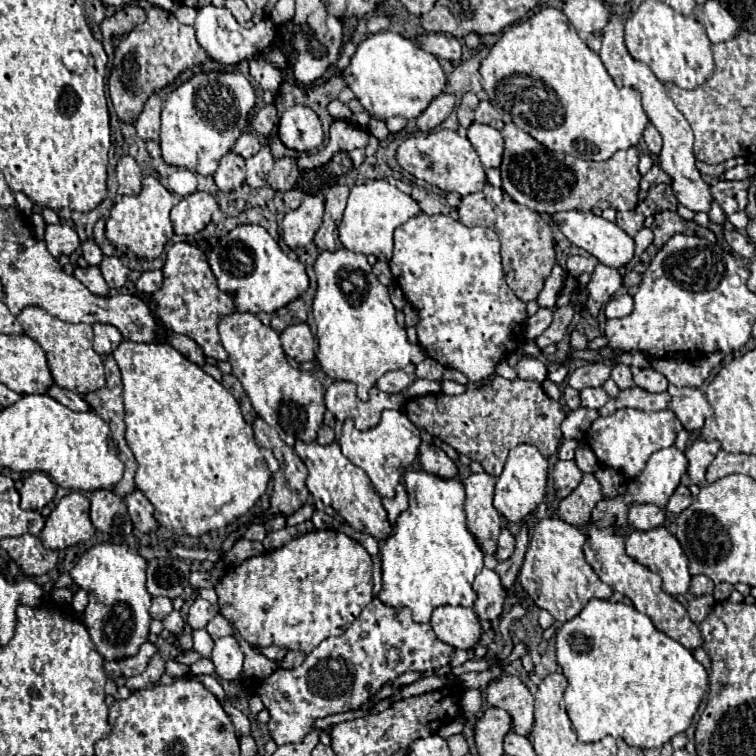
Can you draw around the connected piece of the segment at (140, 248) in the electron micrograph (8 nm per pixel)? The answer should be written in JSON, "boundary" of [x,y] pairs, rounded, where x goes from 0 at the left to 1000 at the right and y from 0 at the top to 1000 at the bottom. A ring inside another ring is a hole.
{"boundary":[[[188,235],[188,254],[183,259],[159,259],[148,272],[148,280],[140,291],[140,315],[161,333],[175,333],[183,341],[204,344],[214,336],[220,320],[230,312],[225,278],[238,267],[238,259],[220,251],[209,235]]]}

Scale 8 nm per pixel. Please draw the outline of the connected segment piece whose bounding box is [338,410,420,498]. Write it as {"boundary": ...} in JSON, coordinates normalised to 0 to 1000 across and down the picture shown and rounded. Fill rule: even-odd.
{"boundary":[[[508,542],[503,561],[489,569],[474,569],[466,556],[455,556],[455,569],[447,587],[452,593],[452,601],[487,627],[503,656],[521,659],[521,646],[553,601],[556,571],[532,542]]]}

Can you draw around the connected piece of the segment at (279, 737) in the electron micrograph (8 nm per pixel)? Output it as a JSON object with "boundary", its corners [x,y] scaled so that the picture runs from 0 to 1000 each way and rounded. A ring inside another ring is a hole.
{"boundary":[[[495,791],[452,841],[431,844],[405,868],[399,881],[389,886],[368,884],[344,905],[341,921],[357,939],[357,971],[365,984],[392,984],[413,966],[418,950],[474,939],[513,899],[540,886],[563,889],[593,881],[601,862],[598,854],[577,844],[569,825],[548,823],[540,804],[508,802]],[[439,873],[455,873],[458,878],[439,878]]]}

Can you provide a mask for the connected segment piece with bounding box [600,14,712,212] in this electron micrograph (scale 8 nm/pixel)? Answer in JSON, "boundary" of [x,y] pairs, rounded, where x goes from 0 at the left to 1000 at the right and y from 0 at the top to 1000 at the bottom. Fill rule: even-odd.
{"boundary":[[[807,19],[807,26],[804,26],[802,37],[799,37],[794,77],[796,77],[804,98],[812,103],[812,108],[817,114],[836,114],[836,116],[841,116],[849,124],[852,148],[857,151],[857,156],[868,167],[868,172],[876,177],[878,193],[876,193],[876,201],[873,201],[870,209],[873,209],[873,220],[878,222],[878,228],[889,233],[889,251],[892,251],[897,267],[905,270],[907,275],[918,278],[918,280],[926,280],[926,278],[937,280],[942,259],[939,259],[937,243],[926,235],[926,228],[918,220],[921,209],[918,209],[918,201],[915,201],[915,188],[918,188],[915,169],[907,161],[907,156],[897,148],[897,143],[892,140],[892,135],[881,124],[876,108],[862,98],[862,93],[854,85],[841,82],[831,71],[831,66],[825,61],[825,29],[823,29],[823,24],[817,19]]]}

